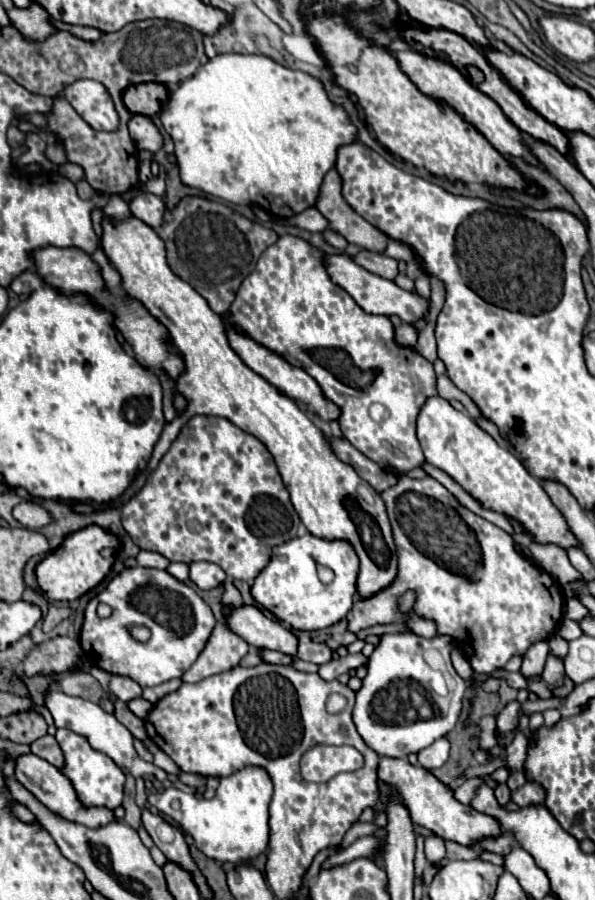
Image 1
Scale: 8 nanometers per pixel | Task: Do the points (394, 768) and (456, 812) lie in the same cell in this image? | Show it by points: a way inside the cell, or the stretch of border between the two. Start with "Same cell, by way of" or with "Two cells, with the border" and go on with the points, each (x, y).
Same cell, by way of (416, 789), (431, 788)

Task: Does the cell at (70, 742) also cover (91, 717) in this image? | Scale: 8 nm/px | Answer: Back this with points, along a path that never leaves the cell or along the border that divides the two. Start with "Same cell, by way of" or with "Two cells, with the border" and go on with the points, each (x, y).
Two cells, with the border (56, 729), (71, 729), (73, 732), (78, 733), (78, 735), (84, 736), (94, 749), (98, 749), (98, 751), (108, 755), (124, 772)

